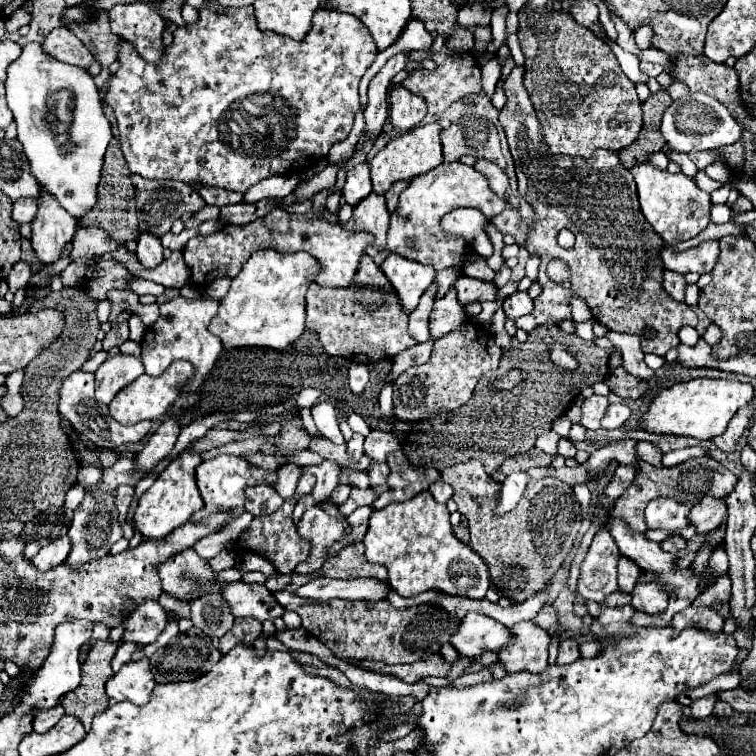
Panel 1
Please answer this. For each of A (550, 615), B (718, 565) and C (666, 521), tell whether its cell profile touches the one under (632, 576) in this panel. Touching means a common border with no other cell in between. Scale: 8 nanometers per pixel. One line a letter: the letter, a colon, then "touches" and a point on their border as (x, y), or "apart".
A: apart
B: touches (633, 561)
C: apart

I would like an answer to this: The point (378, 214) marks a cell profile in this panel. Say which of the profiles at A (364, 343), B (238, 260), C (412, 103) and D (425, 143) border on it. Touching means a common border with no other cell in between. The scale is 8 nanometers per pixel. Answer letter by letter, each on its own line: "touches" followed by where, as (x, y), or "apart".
A: touches (372, 260)
B: touches (361, 231)
C: apart
D: touches (378, 193)

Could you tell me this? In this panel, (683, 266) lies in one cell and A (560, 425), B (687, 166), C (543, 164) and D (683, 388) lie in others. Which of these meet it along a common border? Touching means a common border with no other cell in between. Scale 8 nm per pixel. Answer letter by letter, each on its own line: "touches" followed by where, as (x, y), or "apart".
A: apart
B: apart
C: touches (660, 258)
D: apart

